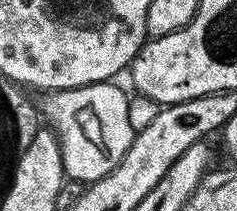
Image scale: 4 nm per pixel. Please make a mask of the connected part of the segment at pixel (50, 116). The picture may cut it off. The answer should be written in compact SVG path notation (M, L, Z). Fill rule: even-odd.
M112 81L96 82L74 90L54 90L46 93L39 110L48 129L57 136L61 149L61 163L72 181L88 184L107 176L123 160L131 148L135 131L127 121L130 95L124 94Z

